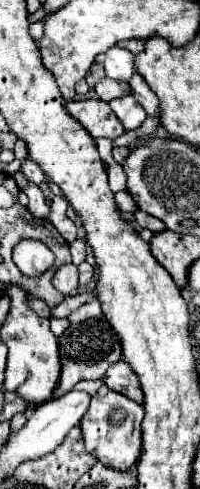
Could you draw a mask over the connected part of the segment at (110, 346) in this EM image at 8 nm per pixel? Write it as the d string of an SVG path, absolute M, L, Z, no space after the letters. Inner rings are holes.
M93 318L93 320L79 322L79 324L71 324L59 336L59 354L61 354L61 364L63 364L61 384L57 386L57 392L53 394L53 398L73 390L73 386L83 378L87 378L87 380L103 378L111 364L117 364L117 362L123 360L121 340L105 318Z

